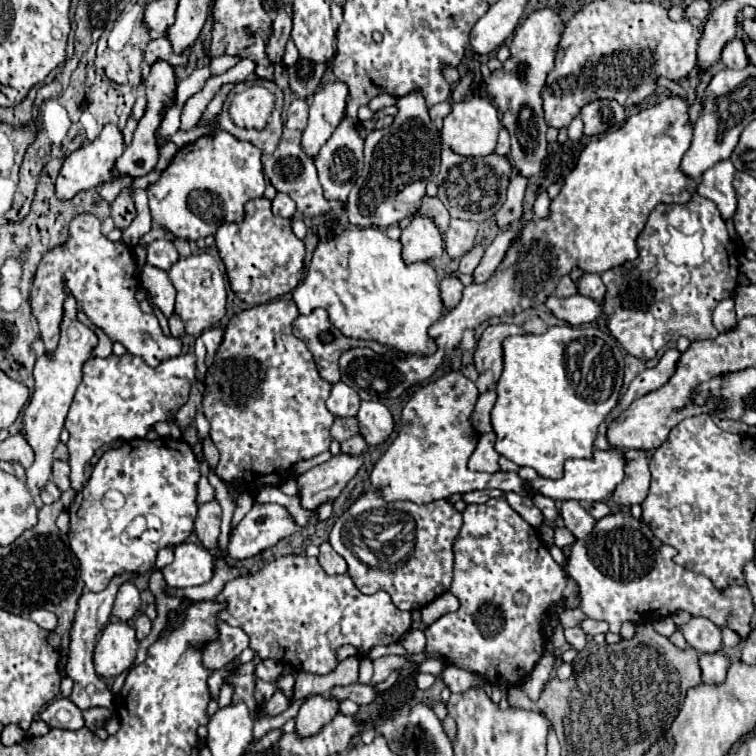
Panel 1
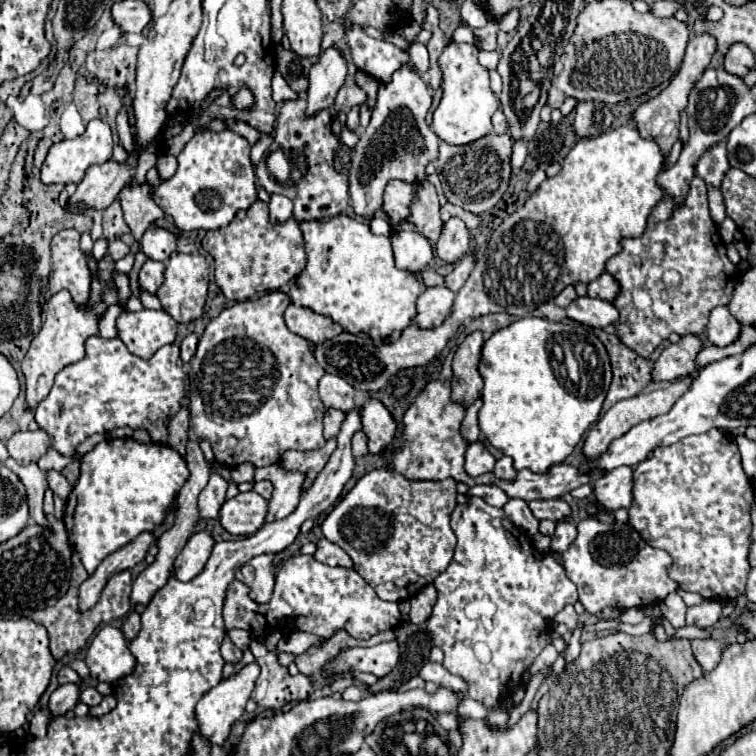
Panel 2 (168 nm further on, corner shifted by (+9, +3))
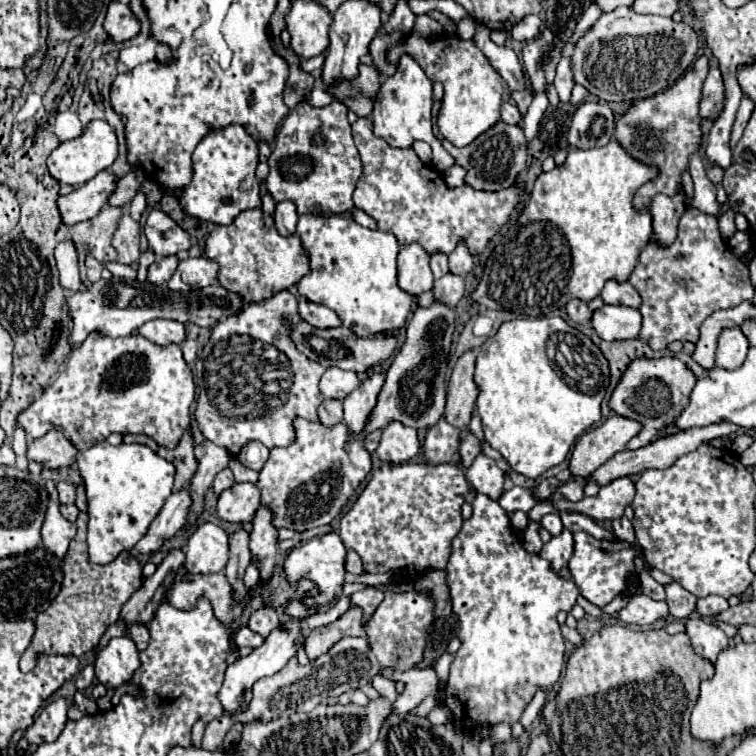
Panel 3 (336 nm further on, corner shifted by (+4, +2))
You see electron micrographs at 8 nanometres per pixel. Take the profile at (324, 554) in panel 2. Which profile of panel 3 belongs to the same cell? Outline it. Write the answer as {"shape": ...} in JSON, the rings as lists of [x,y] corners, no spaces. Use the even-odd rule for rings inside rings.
{"shape":[[[348,549],[348,557],[346,557],[346,569],[348,573],[364,573],[364,565],[360,555],[354,549]]]}

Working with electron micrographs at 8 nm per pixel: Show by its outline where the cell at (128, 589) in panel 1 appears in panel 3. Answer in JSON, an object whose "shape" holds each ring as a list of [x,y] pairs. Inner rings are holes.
{"shape":[[[80,513],[76,519],[76,537],[70,541],[70,549],[64,561],[64,581],[58,597],[52,605],[40,613],[36,623],[36,633],[32,637],[32,645],[28,653],[20,659],[22,671],[32,671],[36,665],[36,655],[84,655],[90,653],[104,631],[118,621],[122,605],[128,597],[140,589],[144,577],[138,559],[124,551],[108,565],[96,565],[88,561],[88,545],[86,545],[86,525],[88,513]]]}

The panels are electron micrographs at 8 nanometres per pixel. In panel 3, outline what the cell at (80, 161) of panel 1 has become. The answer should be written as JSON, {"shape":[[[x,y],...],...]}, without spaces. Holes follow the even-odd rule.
{"shape":[[[90,121],[80,137],[64,141],[52,151],[52,155],[48,157],[48,171],[58,183],[82,185],[92,177],[96,177],[96,173],[110,167],[116,161],[116,157],[118,157],[118,143],[114,129],[106,121]]]}

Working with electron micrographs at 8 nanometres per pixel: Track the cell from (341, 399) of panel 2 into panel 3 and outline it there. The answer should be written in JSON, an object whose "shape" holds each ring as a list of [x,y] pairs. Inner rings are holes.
{"shape":[[[328,367],[320,379],[320,391],[326,399],[344,399],[350,391],[360,385],[356,373]]]}

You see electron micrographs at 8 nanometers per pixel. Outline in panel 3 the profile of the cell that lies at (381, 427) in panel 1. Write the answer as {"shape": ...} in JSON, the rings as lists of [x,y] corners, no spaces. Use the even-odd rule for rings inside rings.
{"shape":[[[392,421],[382,435],[382,441],[376,449],[376,455],[384,463],[406,463],[420,451],[418,433],[412,427],[404,427],[398,421]]]}

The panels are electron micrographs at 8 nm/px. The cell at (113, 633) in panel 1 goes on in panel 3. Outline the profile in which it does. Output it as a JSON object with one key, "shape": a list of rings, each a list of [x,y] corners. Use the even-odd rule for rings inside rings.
{"shape":[[[114,637],[96,657],[96,677],[108,687],[116,689],[132,679],[136,669],[140,667],[138,649],[130,637]]]}

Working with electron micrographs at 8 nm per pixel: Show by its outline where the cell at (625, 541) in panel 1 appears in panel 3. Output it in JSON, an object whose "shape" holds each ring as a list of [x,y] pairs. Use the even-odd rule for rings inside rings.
{"shape":[[[574,533],[574,555],[568,563],[568,569],[572,573],[574,583],[578,585],[580,593],[594,605],[604,607],[608,605],[616,595],[626,591],[628,577],[634,571],[634,555],[638,549],[634,549],[628,543],[622,543],[618,539],[614,541],[598,541],[588,533]]]}

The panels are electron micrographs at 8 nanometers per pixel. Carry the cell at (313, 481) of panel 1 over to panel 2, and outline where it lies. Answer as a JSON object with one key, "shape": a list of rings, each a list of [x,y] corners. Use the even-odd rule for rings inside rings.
{"shape":[[[279,464],[267,466],[267,468],[257,468],[255,470],[255,480],[271,480],[275,490],[269,500],[269,512],[267,512],[267,522],[287,518],[299,504],[299,498],[303,496],[303,472],[287,472],[279,468]]]}

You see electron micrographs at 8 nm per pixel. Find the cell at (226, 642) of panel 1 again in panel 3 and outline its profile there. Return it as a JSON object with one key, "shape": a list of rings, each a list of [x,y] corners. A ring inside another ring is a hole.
{"shape":[[[240,627],[238,633],[236,633],[236,637],[234,637],[234,641],[236,641],[238,647],[252,647],[252,649],[256,649],[256,647],[260,647],[264,643],[264,637],[258,635],[258,633],[254,633],[248,627]]]}

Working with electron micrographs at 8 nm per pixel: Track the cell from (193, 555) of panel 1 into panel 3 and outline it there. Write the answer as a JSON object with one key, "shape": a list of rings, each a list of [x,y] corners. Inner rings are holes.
{"shape":[[[202,523],[188,539],[184,551],[184,567],[190,573],[218,573],[228,563],[228,535],[214,523]]]}

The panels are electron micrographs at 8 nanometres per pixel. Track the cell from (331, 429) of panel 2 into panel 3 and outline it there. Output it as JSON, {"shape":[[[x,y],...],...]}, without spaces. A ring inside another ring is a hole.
{"shape":[[[324,399],[318,409],[318,419],[324,425],[336,425],[342,421],[342,401]]]}

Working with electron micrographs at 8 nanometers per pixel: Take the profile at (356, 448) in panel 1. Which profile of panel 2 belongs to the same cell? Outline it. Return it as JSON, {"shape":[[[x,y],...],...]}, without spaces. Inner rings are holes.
{"shape":[[[355,432],[353,436],[353,456],[365,456],[367,454],[367,436],[363,432]]]}

